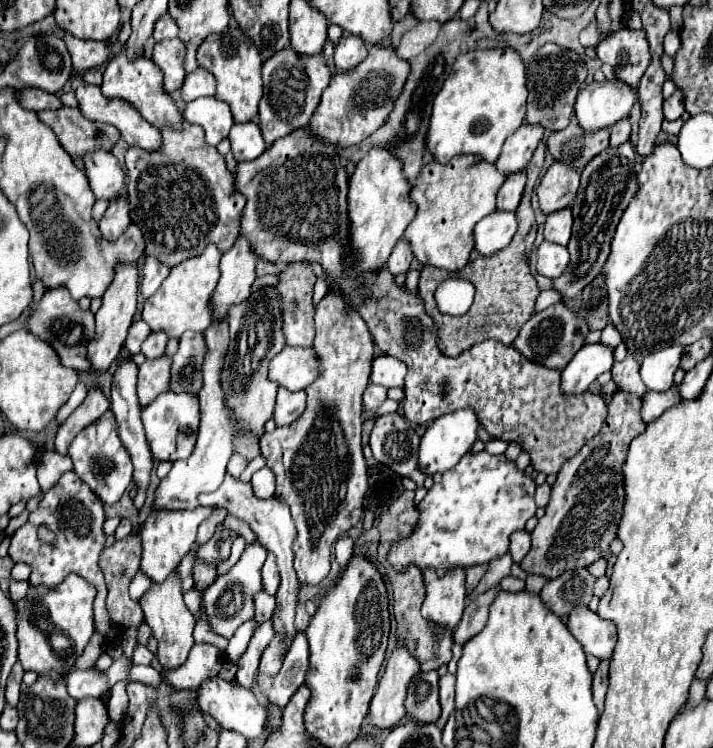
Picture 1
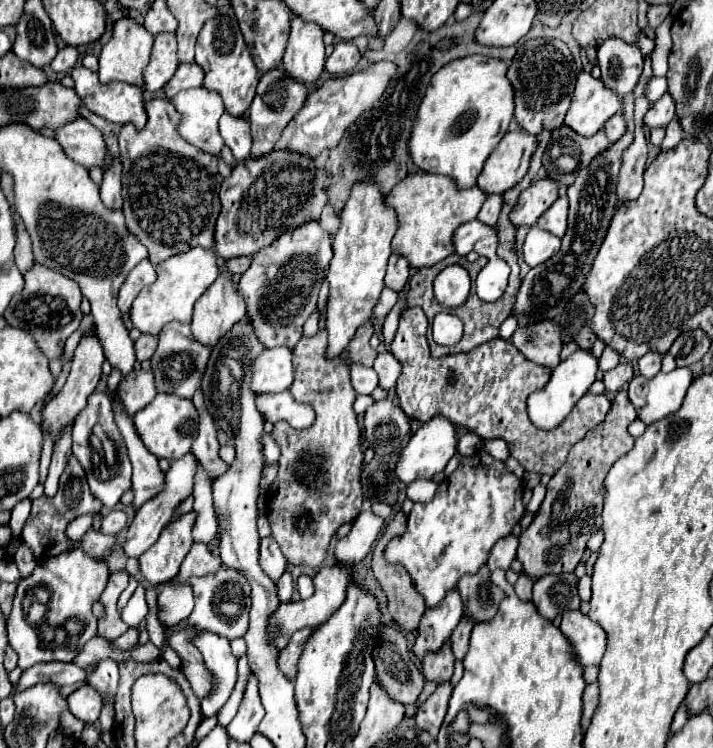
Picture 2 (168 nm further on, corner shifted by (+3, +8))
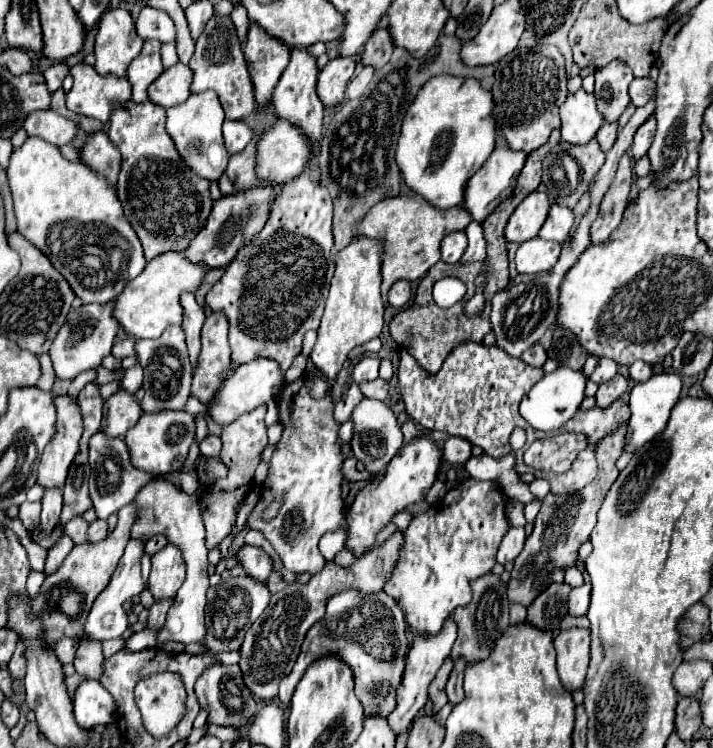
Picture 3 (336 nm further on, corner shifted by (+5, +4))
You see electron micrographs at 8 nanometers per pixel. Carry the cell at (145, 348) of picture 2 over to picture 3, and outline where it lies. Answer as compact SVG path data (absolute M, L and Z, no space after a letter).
M135 364L133 368L129 368L129 370L127 370L127 374L125 374L125 378L123 378L121 386L123 386L125 390L137 392L137 390L139 390L139 386L141 386L141 380L143 380L143 368L141 368L139 364Z

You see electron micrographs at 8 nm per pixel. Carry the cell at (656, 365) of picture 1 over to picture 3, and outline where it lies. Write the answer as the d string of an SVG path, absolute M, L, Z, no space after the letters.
M633 362L629 366L629 378L635 380L635 382L645 382L651 376L653 376L653 368L649 364L645 364L645 362Z

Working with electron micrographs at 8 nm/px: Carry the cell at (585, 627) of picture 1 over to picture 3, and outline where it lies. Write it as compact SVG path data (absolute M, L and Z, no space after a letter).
M587 628L561 630L555 638L557 670L565 688L581 688L591 662L591 634Z

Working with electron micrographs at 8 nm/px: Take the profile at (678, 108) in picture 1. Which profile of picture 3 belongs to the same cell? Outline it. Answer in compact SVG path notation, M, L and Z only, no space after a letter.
M649 116L649 118L639 126L639 130L635 132L635 138L633 138L631 156L633 156L635 160L639 160L641 156L647 154L651 142L653 142L653 136L655 136L655 116Z

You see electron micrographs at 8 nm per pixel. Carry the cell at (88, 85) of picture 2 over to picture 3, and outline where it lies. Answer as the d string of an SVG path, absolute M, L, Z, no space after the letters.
M77 64L71 68L75 78L73 88L67 94L67 108L81 116L91 116L107 124L115 106L123 106L131 100L131 84L127 78L99 76L95 68Z

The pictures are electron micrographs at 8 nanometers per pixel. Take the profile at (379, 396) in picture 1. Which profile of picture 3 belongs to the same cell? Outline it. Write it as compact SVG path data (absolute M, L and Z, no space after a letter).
M363 356L355 368L353 368L353 382L361 384L361 382L371 382L379 376L379 358L371 358L371 356Z

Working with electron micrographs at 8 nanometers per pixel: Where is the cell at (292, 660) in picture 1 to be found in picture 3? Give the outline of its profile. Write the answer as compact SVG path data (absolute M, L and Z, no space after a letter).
M381 590L371 596L341 592L329 598L325 616L311 626L291 674L279 684L279 700L283 706L289 706L293 690L307 666L329 652L337 652L355 670L355 694L363 702L367 716L377 708L381 714L389 714L397 706L397 688L401 686L405 672L407 636L405 616L391 596Z

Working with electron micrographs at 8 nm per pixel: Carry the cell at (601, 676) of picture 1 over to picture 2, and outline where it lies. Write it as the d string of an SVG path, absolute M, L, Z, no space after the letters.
M593 682L583 692L583 716L581 716L581 730L583 732L587 730L587 726L591 722L591 716L597 708L597 700L599 700L599 686L597 686L597 682Z

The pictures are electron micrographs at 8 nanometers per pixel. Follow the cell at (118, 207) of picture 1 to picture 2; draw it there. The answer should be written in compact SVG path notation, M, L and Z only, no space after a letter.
M115 158L103 172L101 200L107 208L121 208L121 160Z

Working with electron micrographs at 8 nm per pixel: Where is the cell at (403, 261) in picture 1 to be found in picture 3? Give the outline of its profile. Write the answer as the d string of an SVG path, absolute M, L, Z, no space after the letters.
M397 280L397 282L389 288L387 298L389 298L389 304L391 304L393 308L403 308L403 306L409 302L409 298L411 298L411 282L407 282L407 280Z

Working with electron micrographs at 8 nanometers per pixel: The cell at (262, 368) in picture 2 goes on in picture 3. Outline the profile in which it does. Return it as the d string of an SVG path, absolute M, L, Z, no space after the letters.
M255 358L253 362L241 364L235 374L223 384L223 388L217 392L217 396L211 400L211 418L219 424L231 424L239 414L249 412L261 404L267 404L269 400L273 400L273 390L277 386L281 386L283 380L283 372L279 370L279 364L271 358Z

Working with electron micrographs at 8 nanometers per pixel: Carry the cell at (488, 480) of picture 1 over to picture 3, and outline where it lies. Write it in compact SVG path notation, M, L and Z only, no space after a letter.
M471 480L471 490L467 494L465 482L461 486L461 494L445 494L445 498L431 506L427 512L417 514L409 528L403 532L403 546L399 550L399 560L393 568L393 574L389 582L385 584L385 592L397 600L397 604L403 608L407 624L413 628L415 634L429 632L437 634L445 622L445 618L457 608L465 606L471 600L471 588L469 588L469 578L479 578L485 572L491 572L495 564L495 554L499 548L501 538L507 534L511 528L507 520L507 498L501 490L497 490L493 484Z

